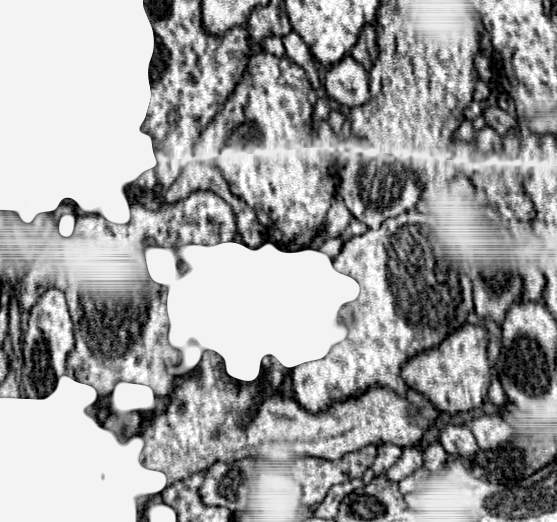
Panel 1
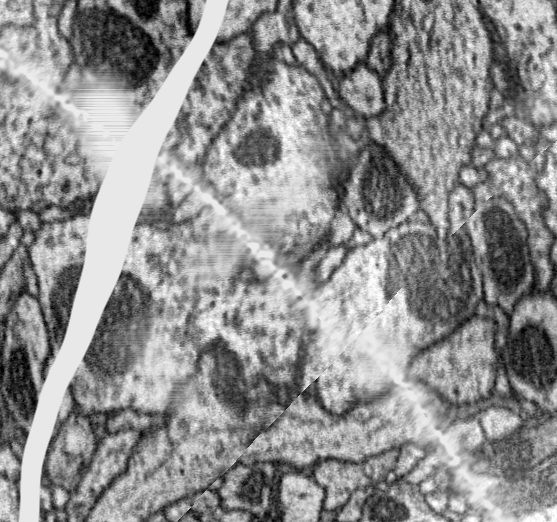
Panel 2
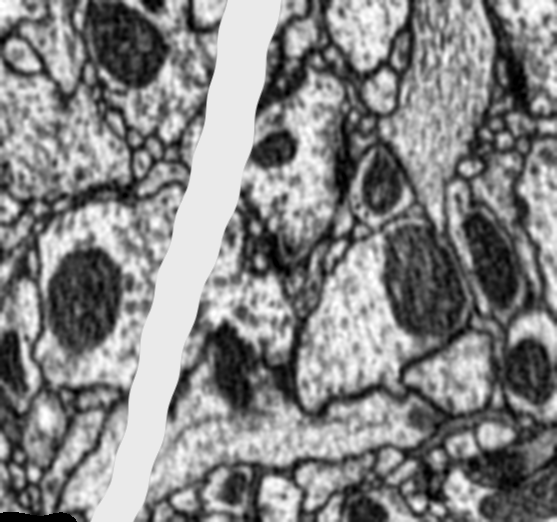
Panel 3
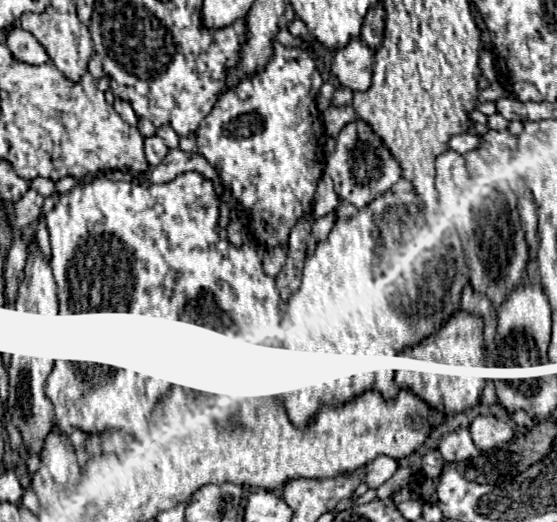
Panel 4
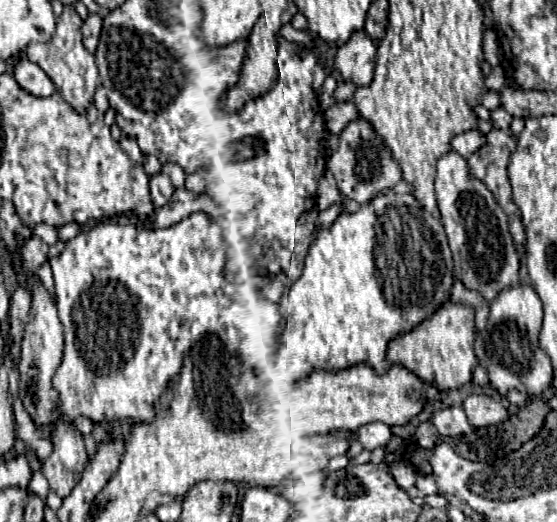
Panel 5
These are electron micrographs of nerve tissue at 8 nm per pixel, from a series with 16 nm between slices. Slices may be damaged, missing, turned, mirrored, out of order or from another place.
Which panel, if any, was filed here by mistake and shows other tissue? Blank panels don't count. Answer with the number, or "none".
none

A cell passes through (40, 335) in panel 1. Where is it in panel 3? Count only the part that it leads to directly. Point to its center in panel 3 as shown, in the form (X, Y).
(20, 325)

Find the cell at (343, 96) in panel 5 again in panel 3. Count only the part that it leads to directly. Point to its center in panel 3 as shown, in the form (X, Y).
(368, 124)

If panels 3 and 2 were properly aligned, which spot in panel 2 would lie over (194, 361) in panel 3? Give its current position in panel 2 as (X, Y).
(186, 371)

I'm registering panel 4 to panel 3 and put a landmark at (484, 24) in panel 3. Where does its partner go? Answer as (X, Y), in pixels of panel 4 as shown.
(467, 17)

